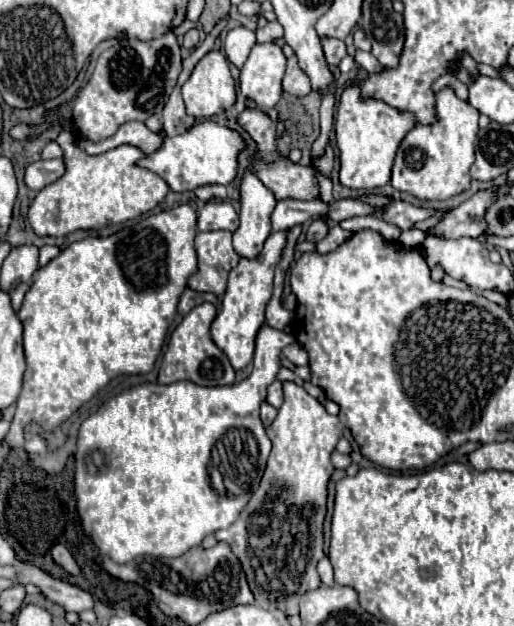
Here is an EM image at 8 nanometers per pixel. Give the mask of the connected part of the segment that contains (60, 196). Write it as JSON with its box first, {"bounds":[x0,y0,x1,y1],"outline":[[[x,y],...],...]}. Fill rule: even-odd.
{"bounds":[29,128,169,236],"outline":[[[65,128],[59,132],[55,142],[65,152],[63,158],[65,158],[67,170],[65,170],[63,178],[59,178],[57,182],[39,190],[39,194],[35,196],[35,200],[29,208],[29,224],[37,236],[65,236],[75,230],[101,230],[111,224],[123,224],[127,220],[133,220],[133,218],[153,210],[169,192],[167,182],[159,174],[135,166],[135,162],[139,158],[143,158],[143,152],[135,150],[135,146],[119,146],[119,148],[109,150],[105,154],[89,156],[79,148],[75,136]]]}

